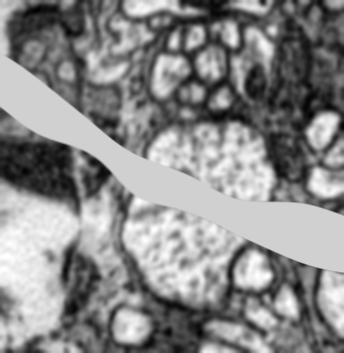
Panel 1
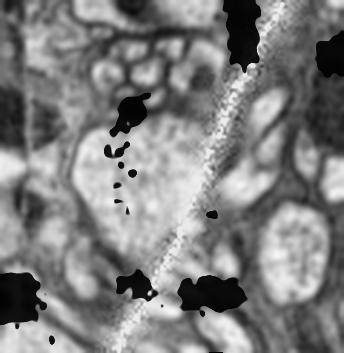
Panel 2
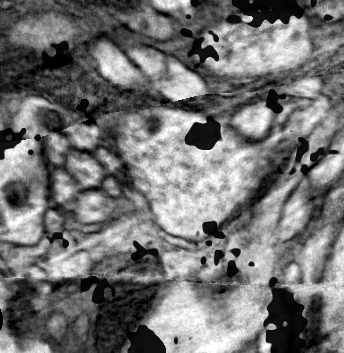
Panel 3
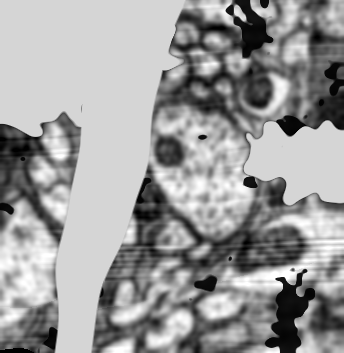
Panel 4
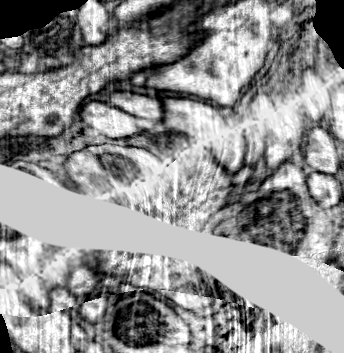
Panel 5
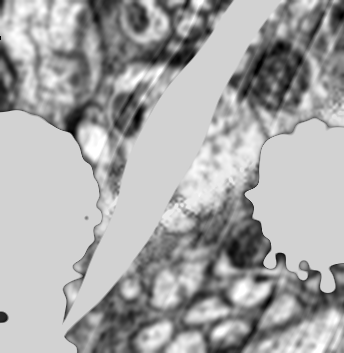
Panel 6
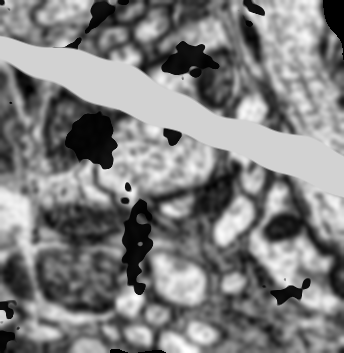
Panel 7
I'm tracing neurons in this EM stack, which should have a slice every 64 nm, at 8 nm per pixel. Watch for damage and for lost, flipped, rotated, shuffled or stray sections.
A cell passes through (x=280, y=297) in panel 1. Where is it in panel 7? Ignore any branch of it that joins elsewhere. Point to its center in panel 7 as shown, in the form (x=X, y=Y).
(x=233, y=283)

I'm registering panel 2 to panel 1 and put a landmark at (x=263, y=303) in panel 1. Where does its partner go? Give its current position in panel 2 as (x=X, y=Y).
(x=198, y=255)

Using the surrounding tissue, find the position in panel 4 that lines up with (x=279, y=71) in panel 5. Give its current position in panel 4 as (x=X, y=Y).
(x=43, y=329)

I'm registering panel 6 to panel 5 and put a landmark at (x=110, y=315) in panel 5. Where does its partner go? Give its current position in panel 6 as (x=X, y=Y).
(x=265, y=53)

